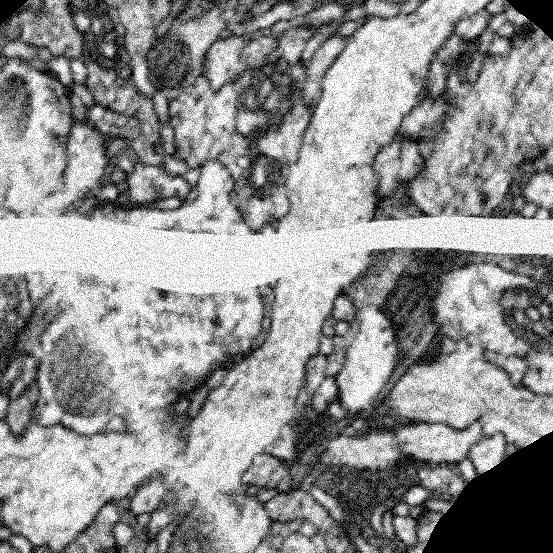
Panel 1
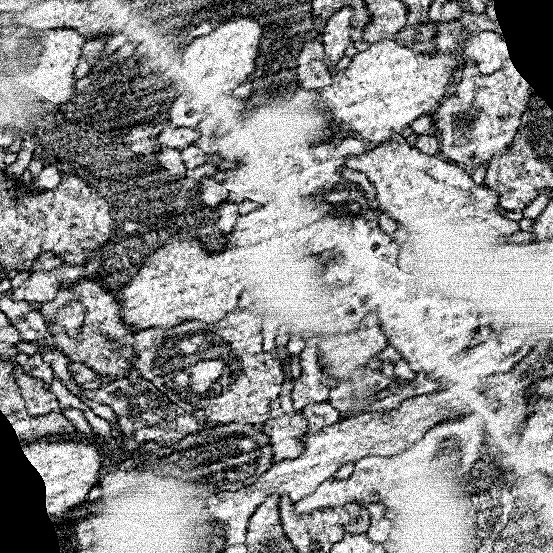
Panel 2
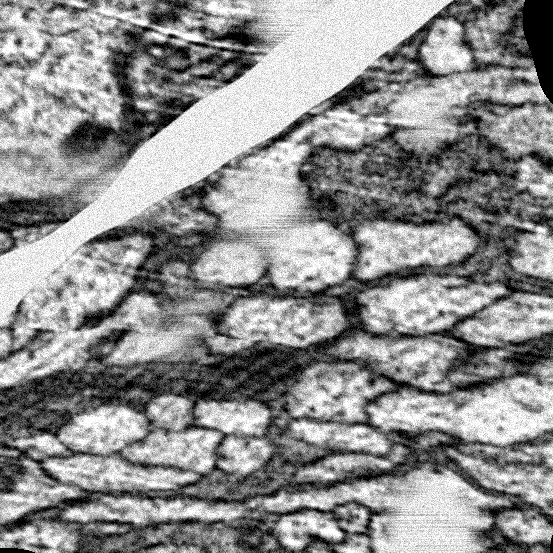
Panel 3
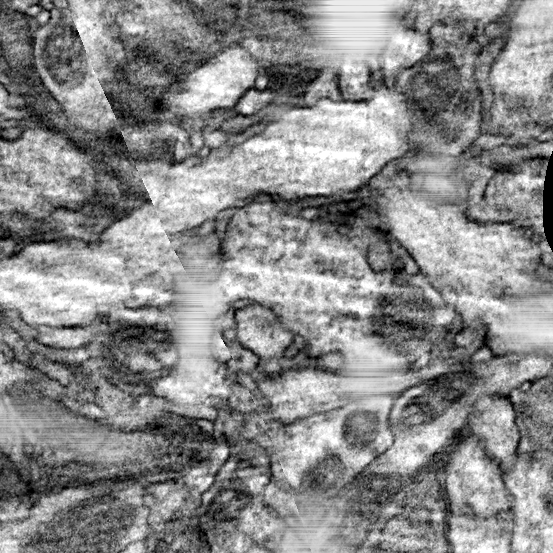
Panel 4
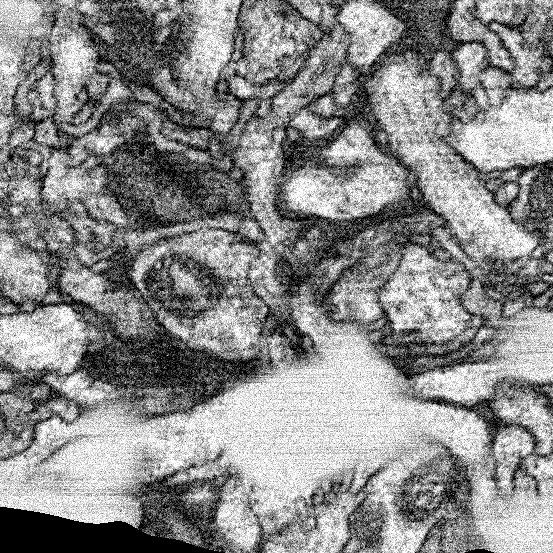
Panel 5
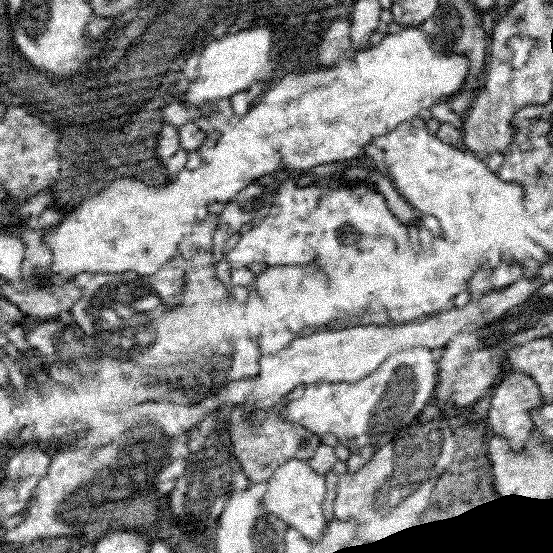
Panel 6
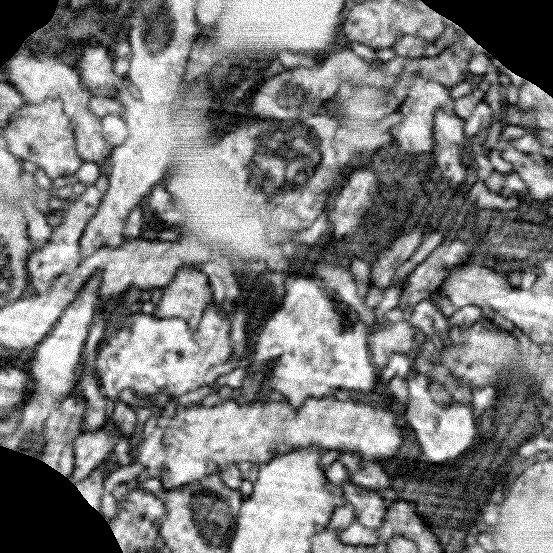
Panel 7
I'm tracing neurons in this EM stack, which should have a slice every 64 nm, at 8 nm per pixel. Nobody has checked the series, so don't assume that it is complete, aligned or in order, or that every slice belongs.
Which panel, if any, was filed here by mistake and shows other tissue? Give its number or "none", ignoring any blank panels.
3

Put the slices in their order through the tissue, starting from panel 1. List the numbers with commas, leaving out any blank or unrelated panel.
1, 4, 6, 2, 7, 5

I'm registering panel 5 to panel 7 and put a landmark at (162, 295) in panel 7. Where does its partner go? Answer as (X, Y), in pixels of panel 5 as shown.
(363, 324)

